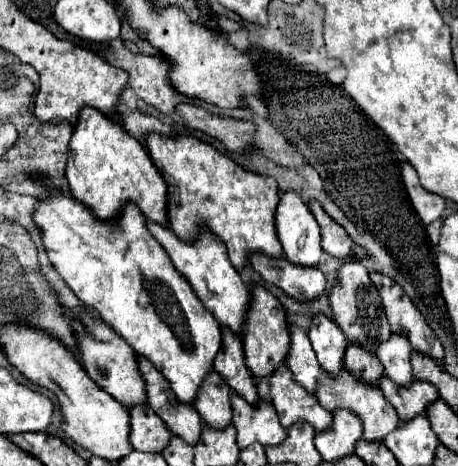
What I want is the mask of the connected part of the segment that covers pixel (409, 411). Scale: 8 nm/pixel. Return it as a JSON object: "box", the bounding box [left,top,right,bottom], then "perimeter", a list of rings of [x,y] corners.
{"box":[380,374,438,420],"perimeter":[[[386,374],[380,378],[380,390],[384,392],[386,400],[396,408],[400,420],[414,418],[416,414],[424,414],[426,406],[438,398],[438,390],[430,382],[412,380],[410,386],[402,388],[396,386]]]}

